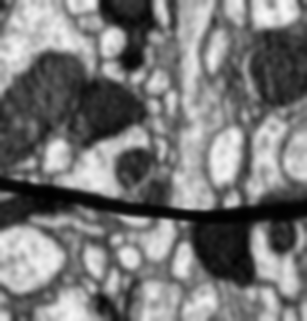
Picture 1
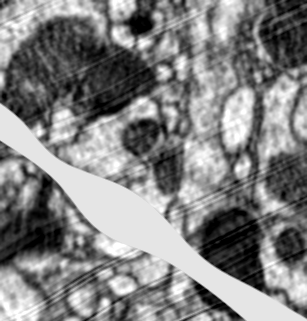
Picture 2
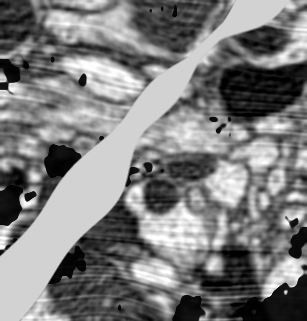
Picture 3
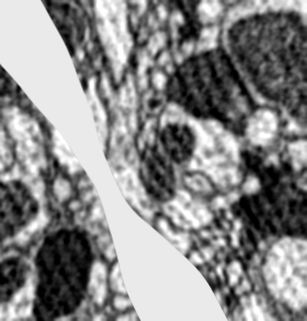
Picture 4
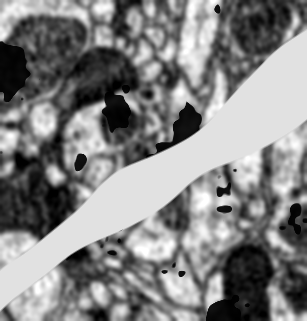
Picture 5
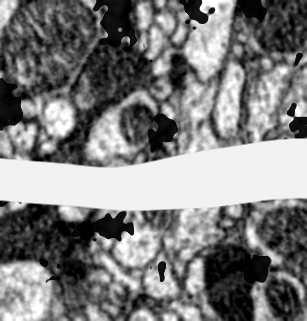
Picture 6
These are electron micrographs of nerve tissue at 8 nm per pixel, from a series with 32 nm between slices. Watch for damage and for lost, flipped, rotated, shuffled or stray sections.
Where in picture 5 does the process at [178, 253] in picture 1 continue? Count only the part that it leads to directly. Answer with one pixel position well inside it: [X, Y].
[215, 296]

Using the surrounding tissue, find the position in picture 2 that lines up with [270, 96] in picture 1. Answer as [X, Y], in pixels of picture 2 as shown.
[282, 58]

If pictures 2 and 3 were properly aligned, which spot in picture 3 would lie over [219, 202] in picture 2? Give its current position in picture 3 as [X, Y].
[218, 111]

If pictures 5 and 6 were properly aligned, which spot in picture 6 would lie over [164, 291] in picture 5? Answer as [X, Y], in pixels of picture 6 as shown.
[147, 290]

